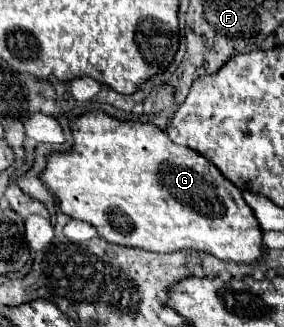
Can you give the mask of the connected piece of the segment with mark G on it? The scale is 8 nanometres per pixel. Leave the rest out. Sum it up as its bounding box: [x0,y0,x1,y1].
[40,110,262,262]

